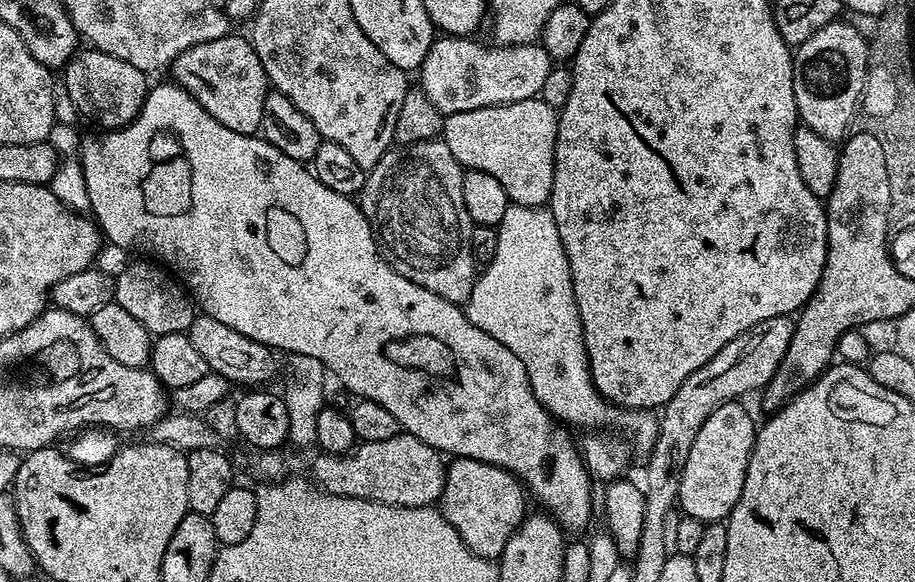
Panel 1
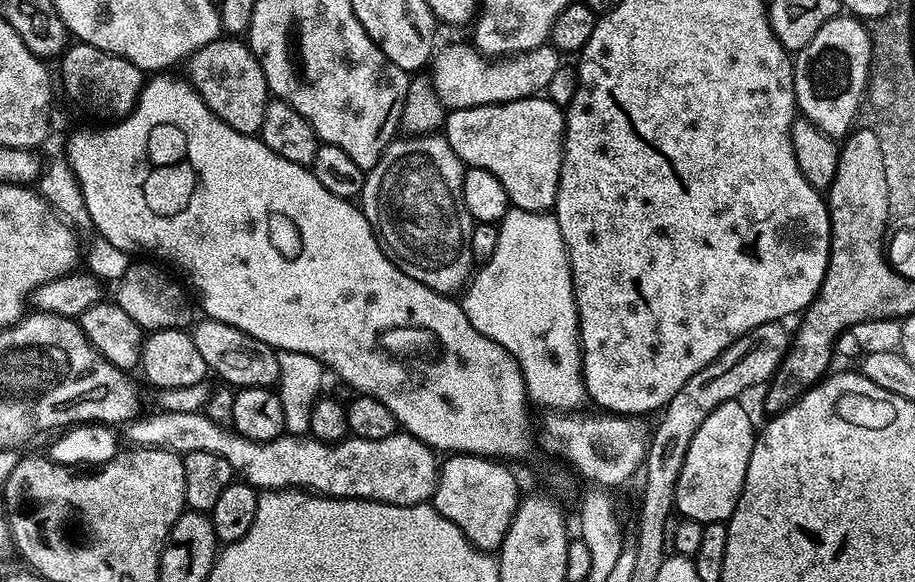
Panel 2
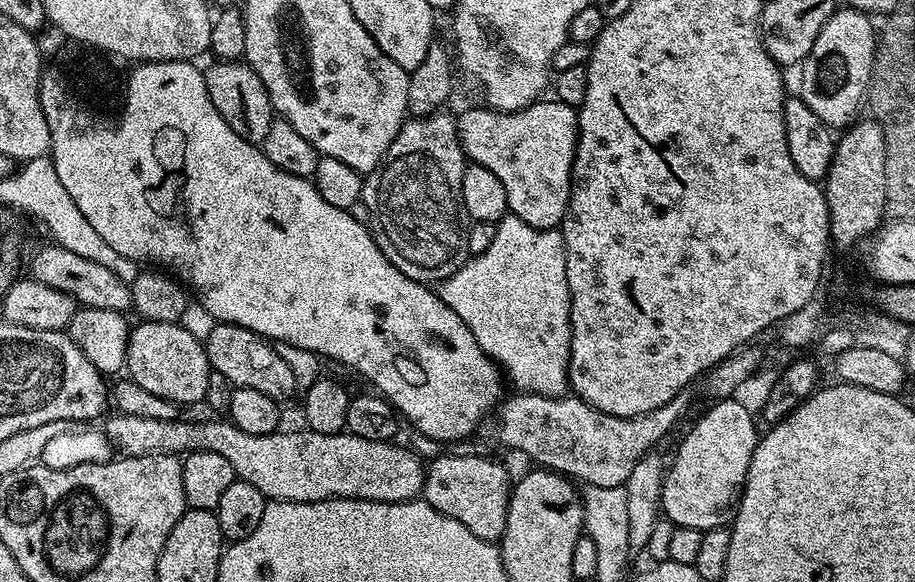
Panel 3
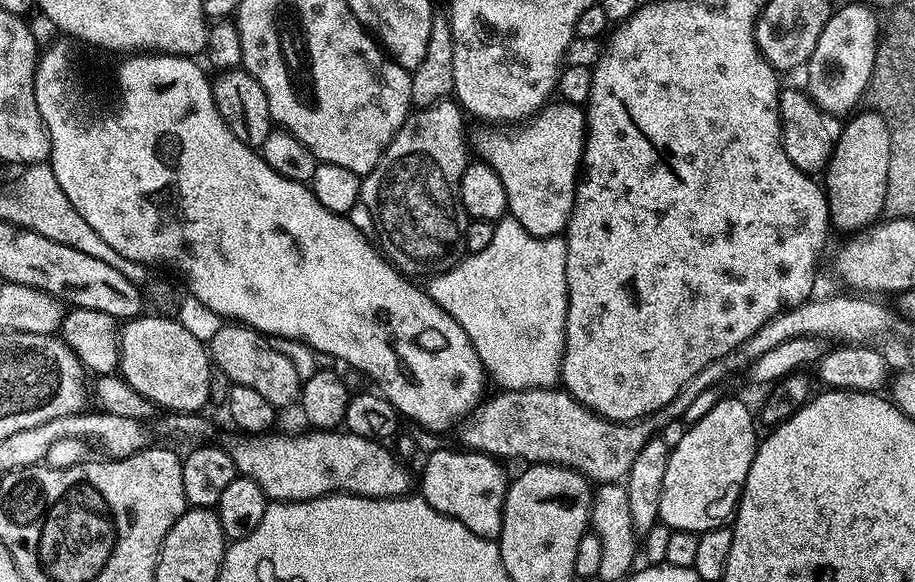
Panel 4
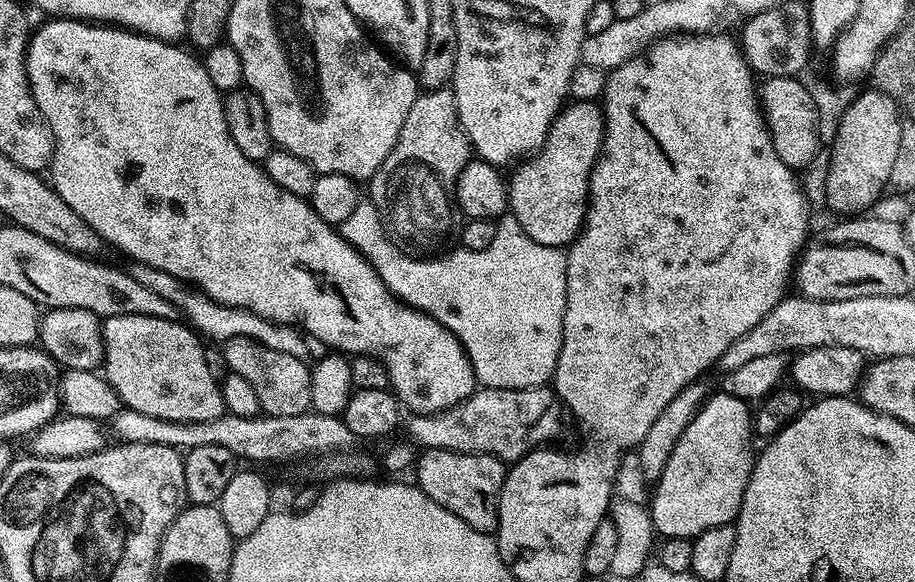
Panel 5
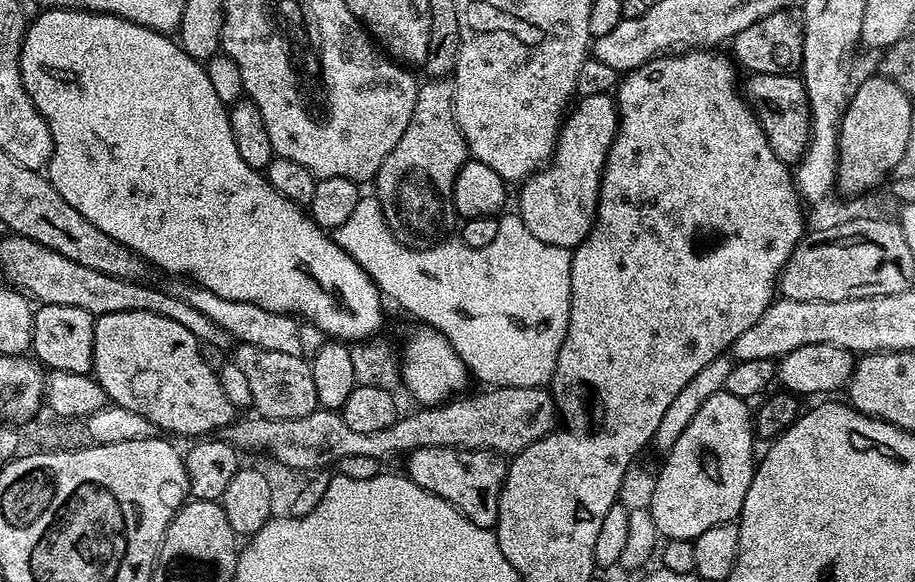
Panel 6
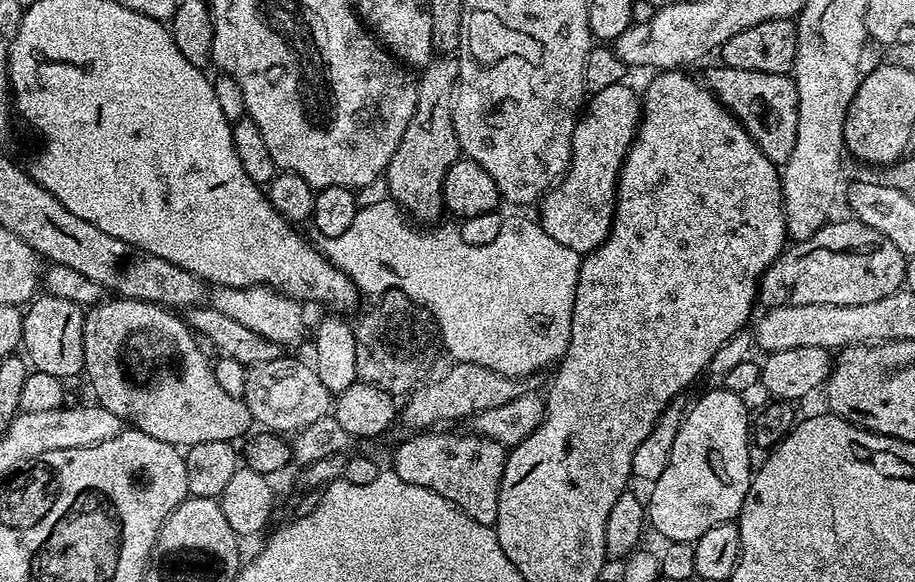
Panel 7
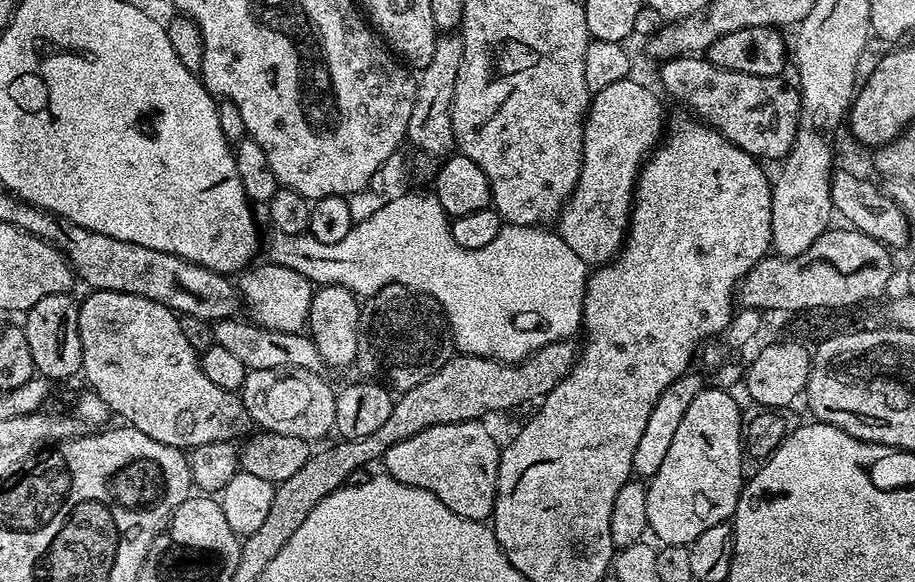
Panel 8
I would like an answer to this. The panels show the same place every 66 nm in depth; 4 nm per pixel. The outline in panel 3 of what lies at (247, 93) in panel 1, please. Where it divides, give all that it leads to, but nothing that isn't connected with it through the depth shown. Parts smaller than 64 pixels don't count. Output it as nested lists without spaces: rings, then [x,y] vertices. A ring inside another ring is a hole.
[[[216,60],[209,68],[205,67],[203,73],[210,102],[214,102],[214,110],[222,114],[226,126],[230,126],[238,138],[257,146],[263,145],[266,134],[270,134],[274,109],[266,94],[266,86],[262,86],[262,78],[254,74],[248,63],[240,60]]]

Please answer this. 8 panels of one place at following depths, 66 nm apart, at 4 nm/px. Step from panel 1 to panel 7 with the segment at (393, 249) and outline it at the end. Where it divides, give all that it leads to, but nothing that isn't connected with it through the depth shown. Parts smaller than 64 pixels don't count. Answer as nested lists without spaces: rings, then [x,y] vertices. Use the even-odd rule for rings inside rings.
[[[452,56],[433,59],[419,73],[414,118],[410,118],[410,126],[406,126],[406,134],[402,134],[402,142],[398,142],[398,150],[394,150],[386,169],[387,195],[413,221],[436,220],[445,211],[442,186],[446,170],[462,156],[452,117],[452,101],[459,82],[460,62]]]

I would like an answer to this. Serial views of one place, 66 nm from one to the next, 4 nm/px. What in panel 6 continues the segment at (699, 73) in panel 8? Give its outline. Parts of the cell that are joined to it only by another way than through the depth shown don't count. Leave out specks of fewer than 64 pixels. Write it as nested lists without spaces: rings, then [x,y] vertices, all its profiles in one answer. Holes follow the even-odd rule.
[[[755,74],[749,75],[746,96],[750,107],[756,113],[762,130],[774,150],[774,154],[783,164],[795,166],[803,158],[808,144],[810,117],[808,114],[808,95],[804,89],[803,79],[799,75],[789,74]]]

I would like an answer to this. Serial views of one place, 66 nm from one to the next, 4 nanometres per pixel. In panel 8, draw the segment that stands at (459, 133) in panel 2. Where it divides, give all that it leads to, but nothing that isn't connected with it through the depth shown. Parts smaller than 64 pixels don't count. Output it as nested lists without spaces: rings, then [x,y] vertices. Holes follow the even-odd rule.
[[[629,78],[622,82],[614,82],[614,86],[606,86],[606,90],[595,93],[591,97],[588,106],[588,115],[584,122],[584,145],[582,146],[582,170],[578,174],[578,182],[574,186],[574,190],[570,194],[570,198],[564,204],[564,209],[560,211],[558,217],[558,234],[566,242],[566,246],[570,246],[570,250],[574,250],[574,254],[578,254],[578,258],[582,258],[584,263],[589,266],[599,266],[608,263],[621,251],[622,245],[626,240],[626,233],[628,231],[628,221],[632,215],[632,202],[634,193],[636,191],[636,178],[640,175],[640,165],[648,159],[653,148],[659,143],[660,133],[664,122],[664,114],[660,106],[660,100],[647,88],[644,84],[639,84],[636,78]]]

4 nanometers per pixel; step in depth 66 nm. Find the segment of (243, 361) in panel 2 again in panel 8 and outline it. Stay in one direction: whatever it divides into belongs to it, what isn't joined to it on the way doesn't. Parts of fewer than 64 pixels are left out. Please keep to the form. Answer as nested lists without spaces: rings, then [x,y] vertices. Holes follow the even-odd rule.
[[[301,368],[249,371],[244,377],[242,399],[246,410],[252,416],[253,425],[266,431],[293,435],[309,442],[322,439],[327,432],[331,433],[336,426],[336,392],[320,375],[319,371],[311,372]]]

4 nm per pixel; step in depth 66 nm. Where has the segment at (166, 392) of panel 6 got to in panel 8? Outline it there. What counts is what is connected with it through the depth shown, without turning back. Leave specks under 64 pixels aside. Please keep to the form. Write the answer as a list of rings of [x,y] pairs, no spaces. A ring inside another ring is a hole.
[[[95,290],[87,294],[89,296],[85,300],[79,301],[78,314],[78,334],[84,363],[82,376],[88,379],[87,387],[100,396],[109,413],[116,415],[117,412],[125,425],[154,438],[154,442],[181,450],[197,448],[202,446],[202,442],[236,442],[253,427],[252,416],[246,410],[243,399],[236,392],[214,386],[214,382],[206,378],[200,356],[182,334],[177,313],[150,298],[134,294]]]

